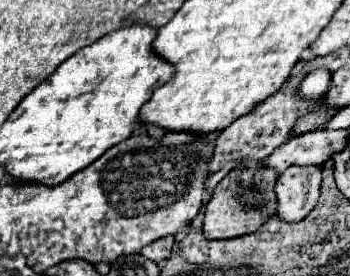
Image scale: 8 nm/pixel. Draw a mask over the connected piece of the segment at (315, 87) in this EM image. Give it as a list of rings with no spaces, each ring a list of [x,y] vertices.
[[[320,68],[320,70],[314,70],[310,72],[302,84],[300,84],[300,92],[302,96],[310,96],[310,98],[322,98],[326,94],[326,88],[330,86],[330,74],[328,70]]]

